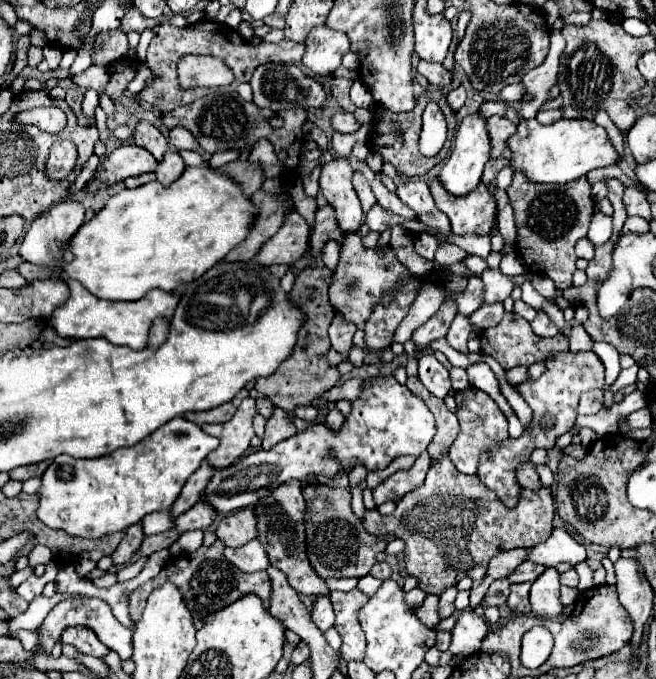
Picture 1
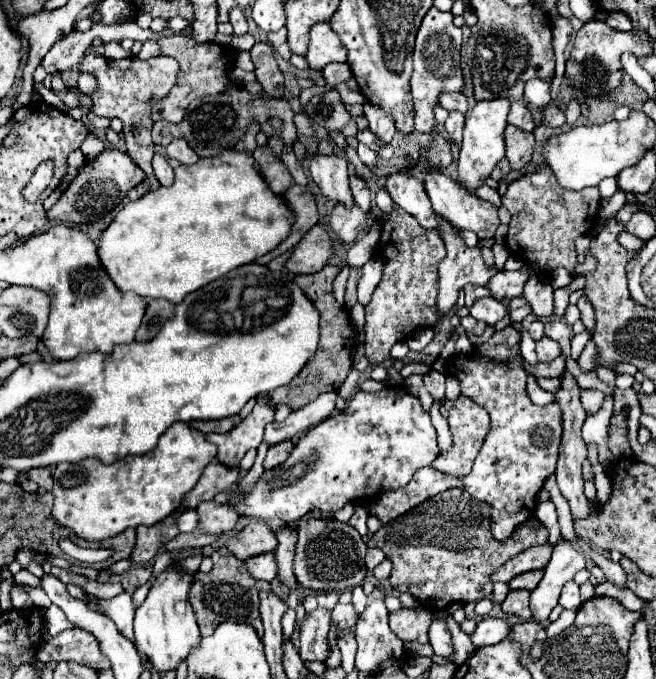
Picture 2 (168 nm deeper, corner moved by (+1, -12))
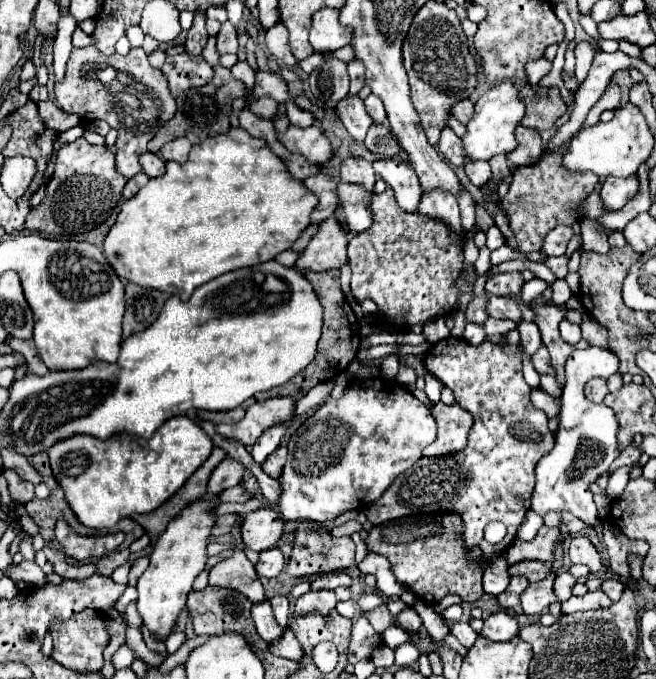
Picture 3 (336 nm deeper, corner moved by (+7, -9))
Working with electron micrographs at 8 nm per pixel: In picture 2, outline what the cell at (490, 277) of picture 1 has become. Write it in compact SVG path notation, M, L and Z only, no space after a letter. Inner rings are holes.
M522 268L518 272L502 270L494 278L490 278L488 290L492 292L492 296L496 300L500 300L500 298L516 298L516 296L522 294L524 284L528 282L528 278L530 278L528 268Z

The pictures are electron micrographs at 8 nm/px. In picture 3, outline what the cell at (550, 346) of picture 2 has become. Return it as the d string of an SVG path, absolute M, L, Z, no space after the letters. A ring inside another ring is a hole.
M542 345L542 347L532 355L532 363L534 363L534 367L536 367L536 371L538 371L538 373L550 373L550 375L554 375L546 345Z

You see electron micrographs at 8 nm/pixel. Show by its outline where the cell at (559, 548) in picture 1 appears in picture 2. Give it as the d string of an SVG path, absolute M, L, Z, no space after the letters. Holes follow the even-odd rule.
M540 502L536 508L536 518L546 526L548 530L548 540L552 546L558 544L560 540L560 528L558 528L558 516L556 516L556 506L548 502Z

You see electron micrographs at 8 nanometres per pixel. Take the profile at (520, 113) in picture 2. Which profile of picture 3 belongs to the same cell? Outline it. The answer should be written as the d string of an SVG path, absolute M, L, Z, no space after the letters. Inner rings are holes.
M550 87L550 95L546 99L522 99L526 105L526 115L522 119L524 127L532 129L552 129L556 119L566 113L566 103L556 87Z

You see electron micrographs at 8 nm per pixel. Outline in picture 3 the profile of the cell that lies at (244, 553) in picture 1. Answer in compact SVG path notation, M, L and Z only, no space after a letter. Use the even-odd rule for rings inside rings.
M278 547L264 549L260 553L260 561L256 563L256 573L260 577L276 577L284 569L284 557Z

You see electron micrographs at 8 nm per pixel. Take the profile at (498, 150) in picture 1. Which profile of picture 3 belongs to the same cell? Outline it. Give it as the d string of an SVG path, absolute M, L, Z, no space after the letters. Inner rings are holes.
M518 125L516 127L516 141L518 141L518 147L508 153L508 163L512 167L538 163L538 159L542 155L542 141L540 141L538 131Z

